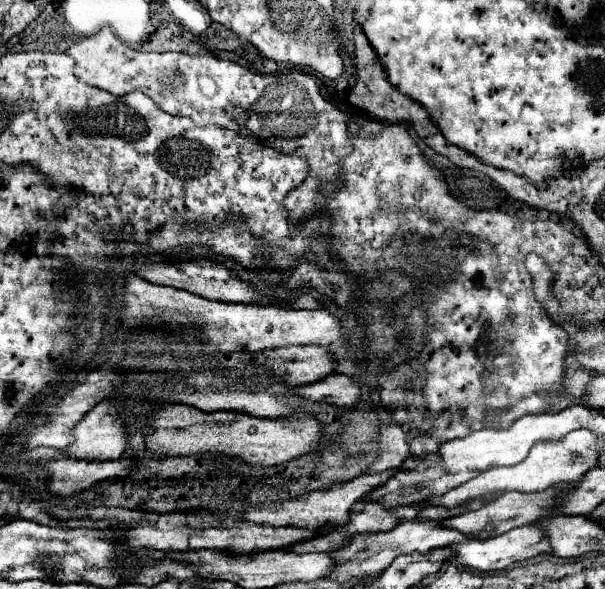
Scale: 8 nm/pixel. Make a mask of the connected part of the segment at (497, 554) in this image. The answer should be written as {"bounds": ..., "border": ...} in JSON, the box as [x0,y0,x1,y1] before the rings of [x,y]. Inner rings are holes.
{"bounds":[452,525,552,571],"border":[[[524,525],[512,531],[506,531],[504,535],[496,535],[490,537],[486,541],[468,541],[468,543],[456,543],[452,545],[454,549],[454,561],[464,565],[464,567],[474,567],[478,571],[500,571],[506,569],[510,563],[518,563],[518,561],[526,561],[532,559],[536,555],[552,555],[552,547],[548,547],[548,539],[544,539],[544,535],[540,535],[540,531],[536,531],[536,527],[532,525]]]}

